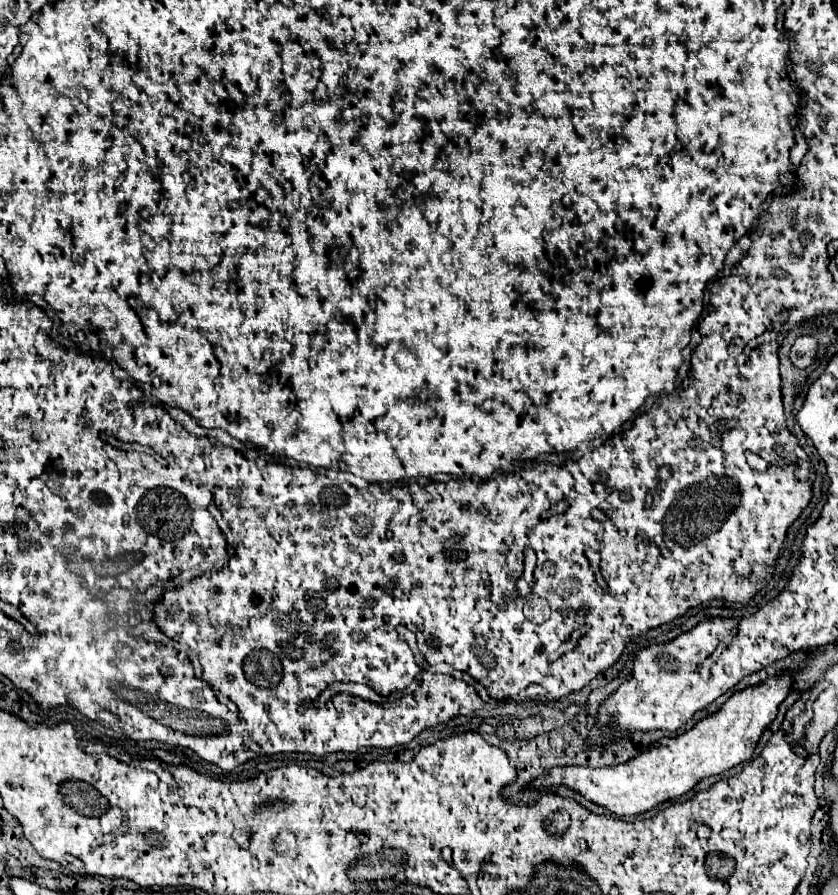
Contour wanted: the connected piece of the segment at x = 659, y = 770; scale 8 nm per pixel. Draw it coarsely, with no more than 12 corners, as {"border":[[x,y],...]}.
{"border":[[789,680],[745,688],[681,736],[607,768],[555,766],[617,816],[751,760]]}

